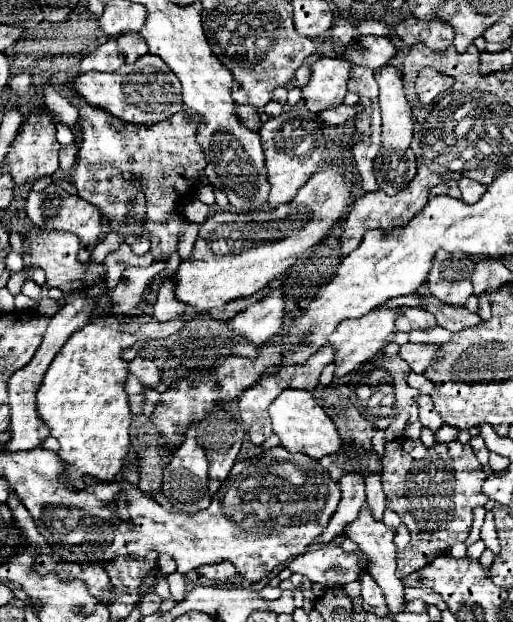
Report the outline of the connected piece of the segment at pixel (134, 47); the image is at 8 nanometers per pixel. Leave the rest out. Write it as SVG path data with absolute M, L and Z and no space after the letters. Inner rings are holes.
M122 34L122 38L114 38L118 42L118 48L124 52L126 62L134 62L138 56L148 52L146 40L140 34Z

